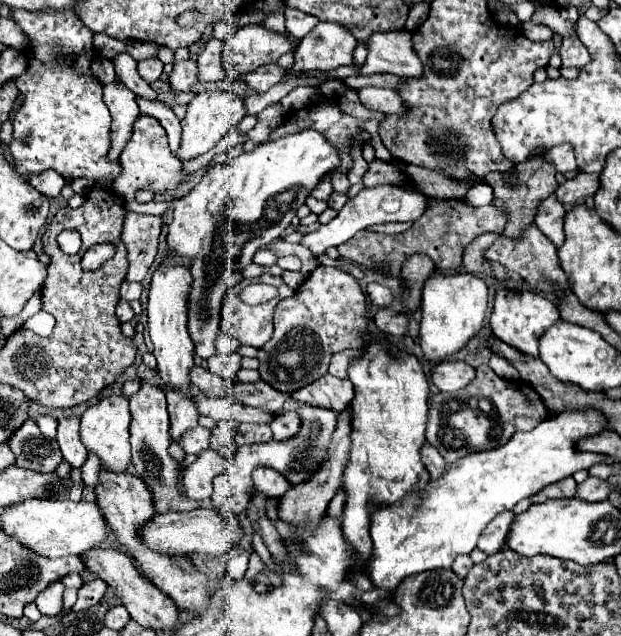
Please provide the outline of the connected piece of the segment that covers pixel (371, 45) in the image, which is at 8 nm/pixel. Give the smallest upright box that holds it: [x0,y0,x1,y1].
[356,31,424,79]

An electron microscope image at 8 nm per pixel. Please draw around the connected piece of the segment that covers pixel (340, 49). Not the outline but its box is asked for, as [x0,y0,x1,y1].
[290,23,358,73]

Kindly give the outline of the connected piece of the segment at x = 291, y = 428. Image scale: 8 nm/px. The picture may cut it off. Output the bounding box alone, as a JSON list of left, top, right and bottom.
[270,411,300,439]

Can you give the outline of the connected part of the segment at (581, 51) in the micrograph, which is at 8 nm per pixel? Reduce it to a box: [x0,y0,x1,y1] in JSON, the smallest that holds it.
[560,37,590,67]

